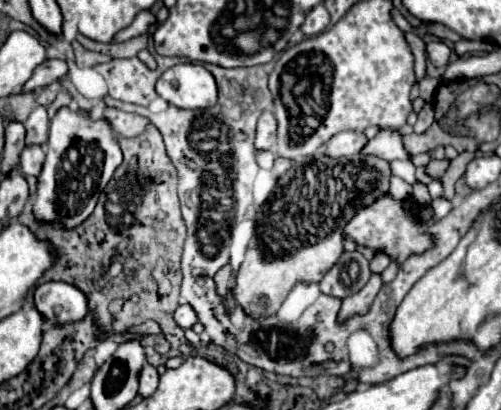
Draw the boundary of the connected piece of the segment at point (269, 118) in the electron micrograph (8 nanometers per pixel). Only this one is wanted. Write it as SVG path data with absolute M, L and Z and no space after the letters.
M265 110L257 124L255 148L257 150L273 150L275 142L277 142L277 120L271 110Z

